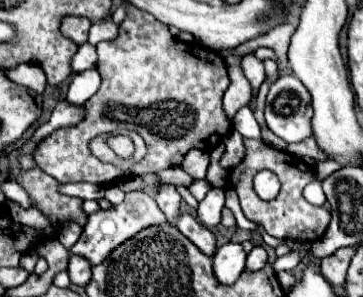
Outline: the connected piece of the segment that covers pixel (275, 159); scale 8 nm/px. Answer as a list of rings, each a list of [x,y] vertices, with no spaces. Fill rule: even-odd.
[[[244,140],[246,144],[246,158],[228,172],[228,180],[230,184],[236,188],[238,198],[240,198],[240,208],[244,212],[244,216],[252,222],[258,222],[264,226],[264,230],[278,238],[278,240],[300,240],[300,242],[314,242],[316,238],[320,238],[330,222],[330,212],[324,206],[312,206],[310,202],[306,202],[306,198],[302,196],[302,190],[306,188],[306,184],[310,184],[312,180],[316,180],[316,172],[312,166],[304,164],[300,158],[296,158],[290,152],[282,152],[276,150],[268,144],[264,144],[262,140]],[[260,170],[272,170],[276,172],[276,176],[282,182],[282,190],[280,194],[270,200],[264,202],[252,188],[252,180]],[[316,228],[318,228],[318,236],[316,236]]]

